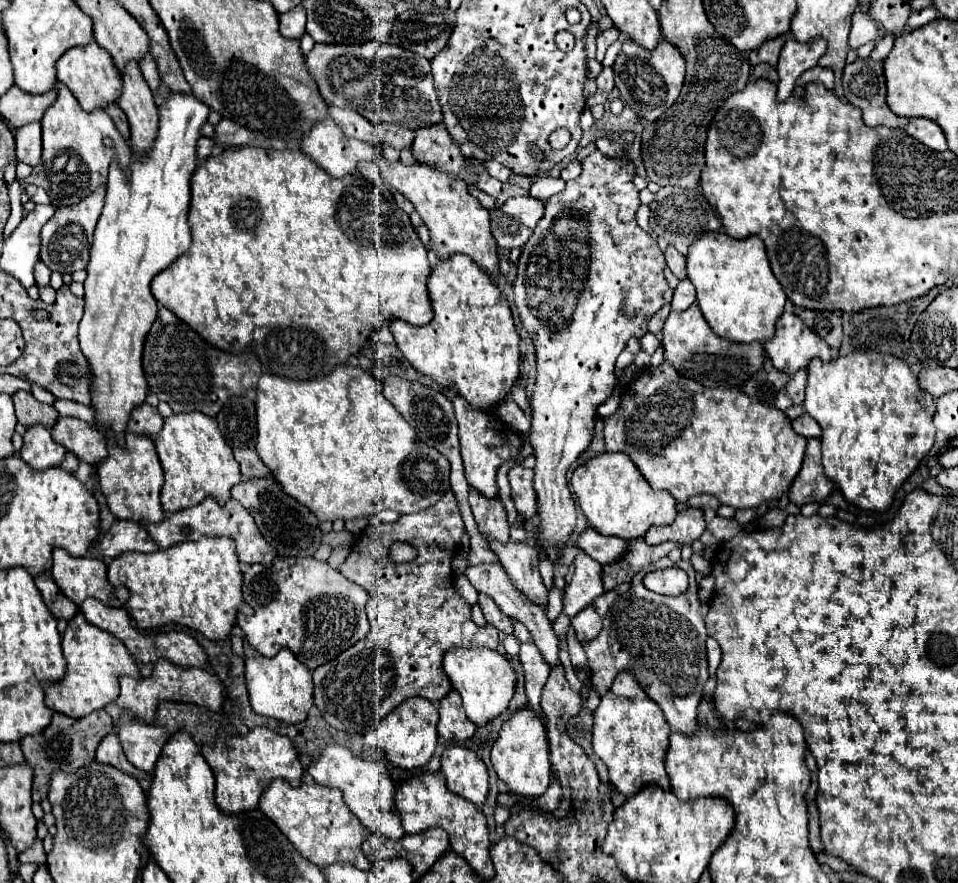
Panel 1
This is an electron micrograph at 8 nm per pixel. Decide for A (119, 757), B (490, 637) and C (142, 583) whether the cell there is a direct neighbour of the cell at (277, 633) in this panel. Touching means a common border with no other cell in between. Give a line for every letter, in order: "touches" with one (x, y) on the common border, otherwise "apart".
A: apart
B: touches (365, 611)
C: touches (242, 585)

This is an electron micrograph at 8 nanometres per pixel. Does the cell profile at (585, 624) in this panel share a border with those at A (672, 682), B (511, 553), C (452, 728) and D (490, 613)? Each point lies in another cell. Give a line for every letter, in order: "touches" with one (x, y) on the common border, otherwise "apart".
A: touches (598, 633)
B: apart
C: apart
D: apart

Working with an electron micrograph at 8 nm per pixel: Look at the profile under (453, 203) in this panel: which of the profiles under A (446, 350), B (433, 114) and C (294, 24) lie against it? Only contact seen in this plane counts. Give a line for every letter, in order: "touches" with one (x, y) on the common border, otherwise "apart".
A: touches (470, 258)
B: apart
C: apart

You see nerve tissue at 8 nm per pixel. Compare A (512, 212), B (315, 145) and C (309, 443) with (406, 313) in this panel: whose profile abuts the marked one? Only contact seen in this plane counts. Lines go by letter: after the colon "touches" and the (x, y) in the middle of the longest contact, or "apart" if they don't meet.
A: apart
B: touches (323, 168)
C: touches (303, 381)

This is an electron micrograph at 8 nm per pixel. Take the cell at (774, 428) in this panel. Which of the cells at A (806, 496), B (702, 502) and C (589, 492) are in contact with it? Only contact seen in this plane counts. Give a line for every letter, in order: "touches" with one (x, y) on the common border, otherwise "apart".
A: touches (800, 467)
B: touches (708, 494)
C: touches (643, 476)

